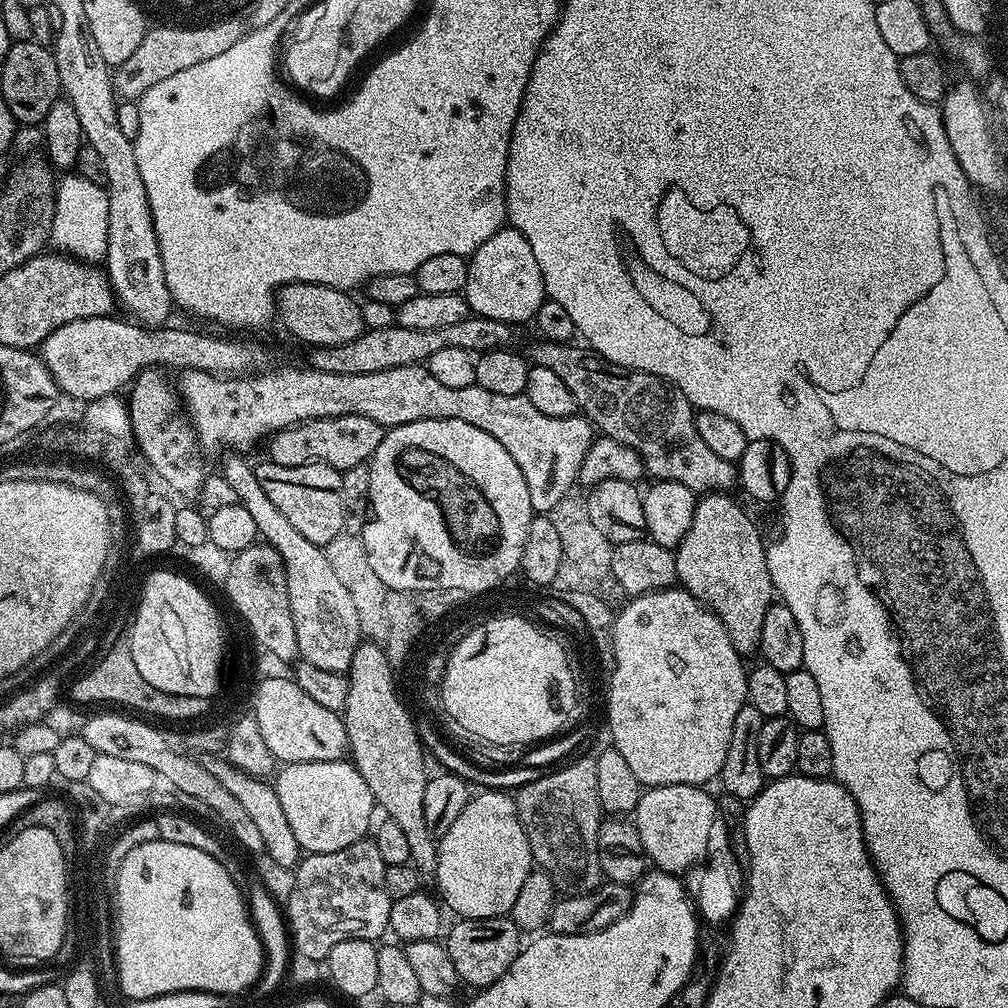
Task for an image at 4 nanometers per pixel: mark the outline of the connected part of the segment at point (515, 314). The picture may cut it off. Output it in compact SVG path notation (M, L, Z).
M499 228L472 253L462 295L475 315L494 318L513 326L524 324L527 320L528 323L535 321L546 299L542 270L538 270L538 261L534 259L534 250L530 250L530 242L526 242L517 228Z

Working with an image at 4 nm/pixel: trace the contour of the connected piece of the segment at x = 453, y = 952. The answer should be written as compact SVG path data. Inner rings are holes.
M495 916L494 918L478 918L477 920L455 921L457 924L447 929L446 947L450 954L450 962L454 962L454 970L461 981L473 984L473 989L488 988L518 958L522 947L522 933L520 927L508 916Z

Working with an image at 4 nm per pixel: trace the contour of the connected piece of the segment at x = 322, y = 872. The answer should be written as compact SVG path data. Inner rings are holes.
M365 838L346 846L342 850L308 854L301 859L294 869L296 881L292 884L292 893L286 904L287 929L295 951L308 962L327 961L330 950L338 946L338 942L347 940L379 941L383 932L389 931L392 899L388 897L384 869L386 865L382 854L378 854L375 839Z

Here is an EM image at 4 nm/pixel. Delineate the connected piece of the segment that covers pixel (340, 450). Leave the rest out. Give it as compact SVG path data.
M362 414L305 420L302 424L295 424L293 428L272 433L266 444L267 459L278 466L302 466L309 462L329 464L341 473L350 470L350 466L368 464L378 450L385 431L383 424L374 422L374 418L362 418Z

